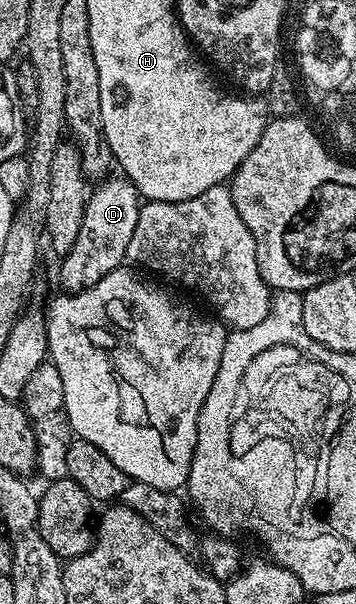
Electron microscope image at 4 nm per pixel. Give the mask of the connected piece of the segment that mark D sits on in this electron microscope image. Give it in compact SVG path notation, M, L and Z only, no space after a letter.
M122 174L108 175L90 189L85 218L81 218L81 230L77 233L77 242L73 242L66 256L58 261L59 284L64 293L84 292L97 286L97 282L101 282L105 274L109 274L127 260L129 238L133 238L133 230L137 230L140 207L138 188Z

